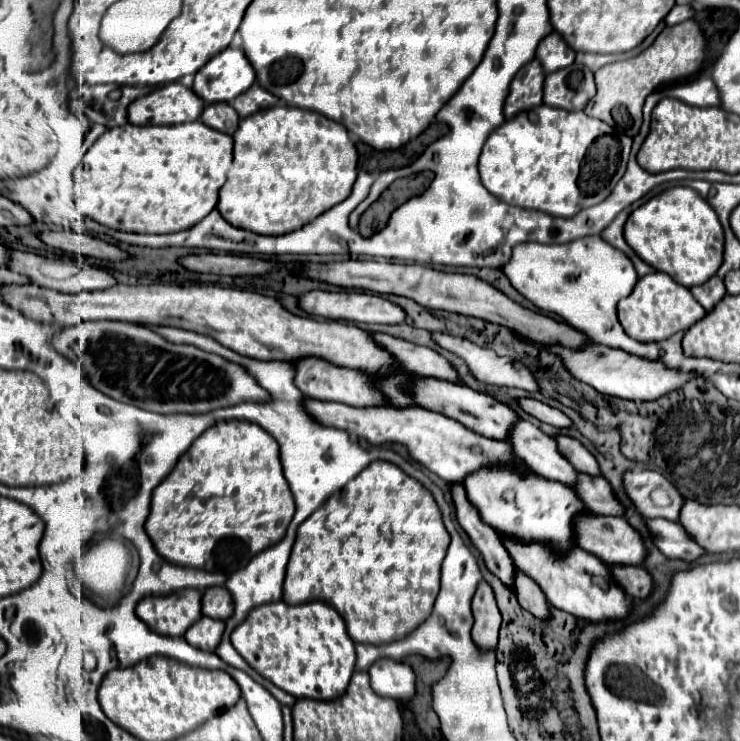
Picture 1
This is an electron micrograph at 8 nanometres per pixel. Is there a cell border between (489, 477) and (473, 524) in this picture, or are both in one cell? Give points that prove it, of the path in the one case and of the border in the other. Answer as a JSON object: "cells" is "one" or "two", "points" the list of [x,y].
{"cells":"two","points":[[462,483],[466,489],[468,500],[479,510],[482,520],[496,530]]}

